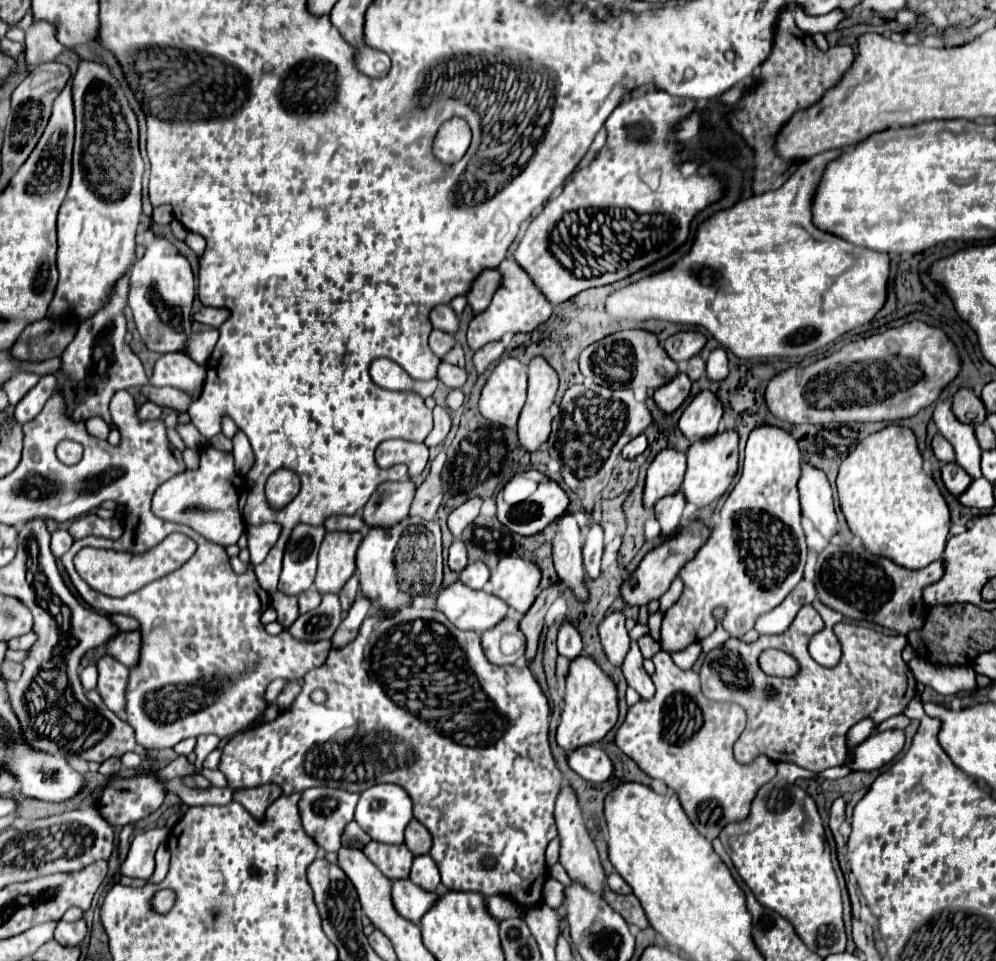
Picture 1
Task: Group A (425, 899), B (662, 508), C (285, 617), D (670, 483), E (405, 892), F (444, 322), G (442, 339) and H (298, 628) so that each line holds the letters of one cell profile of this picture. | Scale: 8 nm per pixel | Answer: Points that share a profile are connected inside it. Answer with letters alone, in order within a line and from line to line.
A E
B
C
D
F
G
H

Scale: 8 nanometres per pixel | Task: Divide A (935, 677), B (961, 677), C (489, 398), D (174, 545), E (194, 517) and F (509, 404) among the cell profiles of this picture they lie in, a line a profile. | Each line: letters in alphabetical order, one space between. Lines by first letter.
A B
C F
D
E

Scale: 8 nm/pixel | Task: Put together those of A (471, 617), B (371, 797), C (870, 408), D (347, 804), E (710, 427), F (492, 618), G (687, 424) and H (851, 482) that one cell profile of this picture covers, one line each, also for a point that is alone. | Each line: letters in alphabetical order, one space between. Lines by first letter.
A F
B
C
D
E G
H

